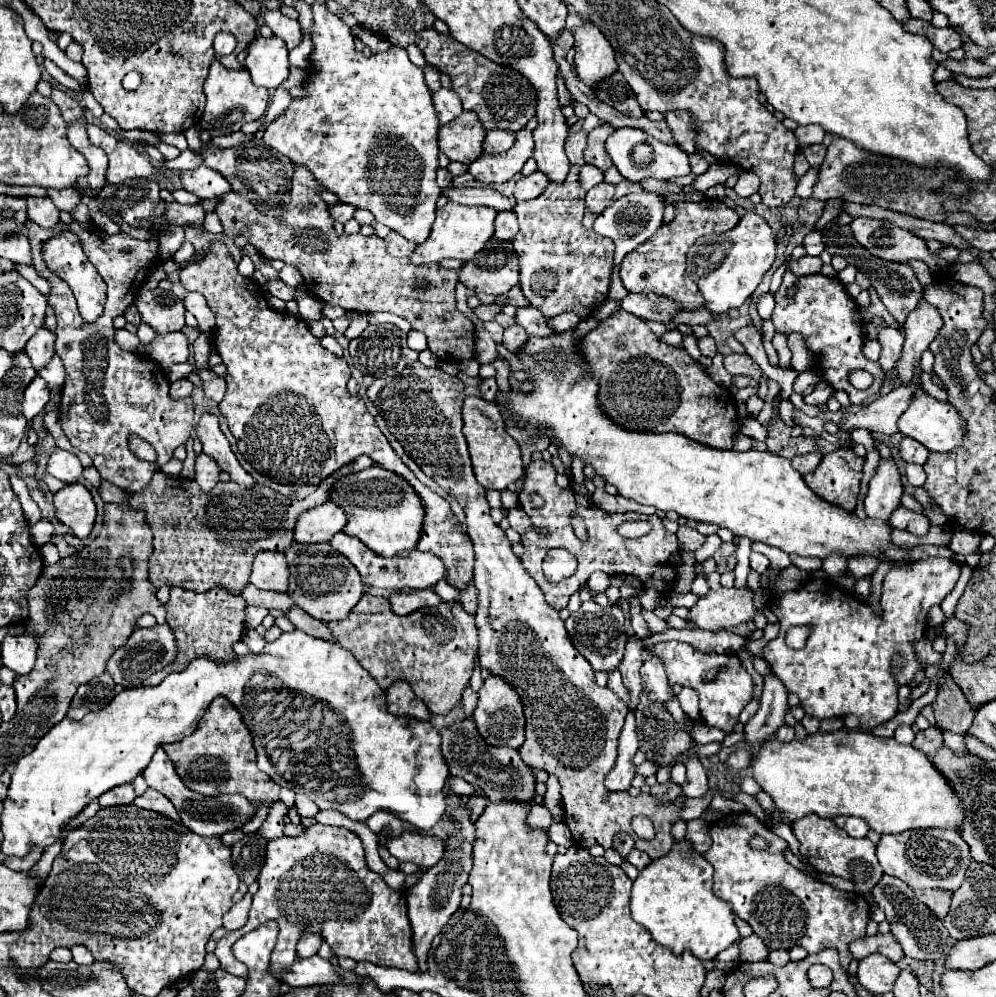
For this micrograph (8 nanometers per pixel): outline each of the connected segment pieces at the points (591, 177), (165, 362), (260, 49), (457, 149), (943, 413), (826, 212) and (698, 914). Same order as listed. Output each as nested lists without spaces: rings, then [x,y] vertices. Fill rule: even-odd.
[[[583,165],[581,167],[581,173],[579,173],[579,183],[585,191],[593,189],[595,185],[599,185],[603,181],[603,171],[593,167],[593,165]]]
[[[173,331],[167,335],[157,335],[155,341],[145,349],[147,355],[159,363],[161,367],[169,367],[173,363],[187,361],[189,355],[189,339],[183,331]]]
[[[279,37],[253,39],[245,59],[245,67],[251,73],[253,83],[265,89],[277,89],[289,77],[287,55],[289,51],[285,41]]]
[[[463,111],[453,123],[439,129],[439,149],[451,159],[465,165],[483,153],[485,129],[473,111]]]
[[[925,391],[917,393],[909,405],[909,409],[901,415],[899,419],[899,431],[919,443],[923,443],[929,451],[937,451],[937,453],[949,453],[953,449],[957,449],[963,443],[963,437],[967,433],[965,427],[965,419],[957,413],[957,409],[949,403],[941,403],[937,399],[933,399],[931,395],[927,395]]]
[[[831,199],[831,201],[827,201],[827,207],[824,208],[821,218],[815,224],[816,230],[822,230],[823,227],[841,211],[841,203],[843,203],[841,199]]]
[[[681,839],[665,857],[653,859],[639,871],[631,891],[631,917],[635,923],[643,925],[659,945],[671,949],[675,955],[687,949],[701,961],[713,959],[739,939],[739,931],[733,923],[731,907],[717,899],[711,887],[711,863],[705,861],[687,839]]]

